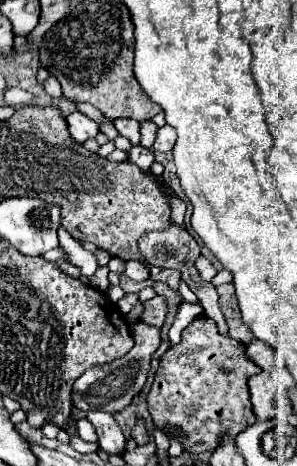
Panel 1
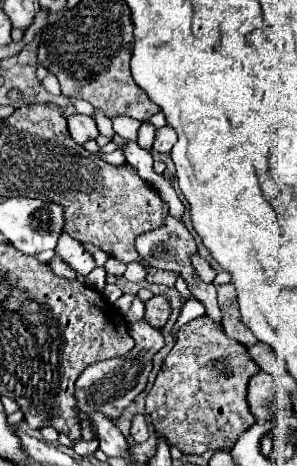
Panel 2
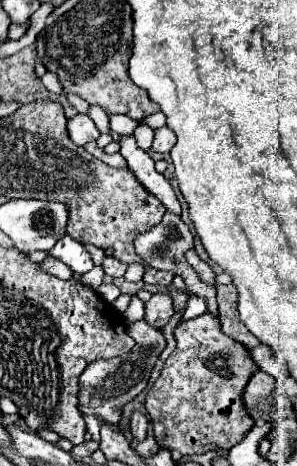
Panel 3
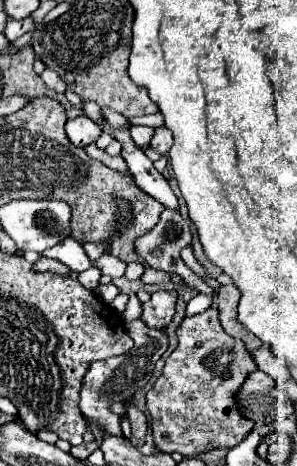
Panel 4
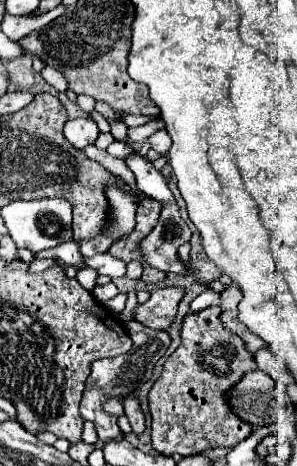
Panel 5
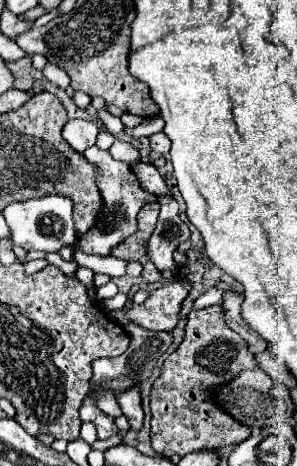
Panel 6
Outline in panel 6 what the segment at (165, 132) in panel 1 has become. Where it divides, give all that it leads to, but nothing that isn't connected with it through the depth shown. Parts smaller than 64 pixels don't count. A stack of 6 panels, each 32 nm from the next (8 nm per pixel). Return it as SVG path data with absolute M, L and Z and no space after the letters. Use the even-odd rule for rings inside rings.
M156 132L154 136L150 136L150 146L154 152L158 152L162 156L166 156L170 152L170 140L164 132Z

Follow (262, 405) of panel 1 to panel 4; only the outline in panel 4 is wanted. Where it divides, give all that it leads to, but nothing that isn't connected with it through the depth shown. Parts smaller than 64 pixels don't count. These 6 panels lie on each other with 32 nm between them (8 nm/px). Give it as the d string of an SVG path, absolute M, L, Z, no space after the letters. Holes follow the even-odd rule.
M262 370L252 372L252 376L248 376L246 384L238 392L240 410L244 412L244 416L254 420L256 424L274 422L274 386L276 384L272 376L264 374Z

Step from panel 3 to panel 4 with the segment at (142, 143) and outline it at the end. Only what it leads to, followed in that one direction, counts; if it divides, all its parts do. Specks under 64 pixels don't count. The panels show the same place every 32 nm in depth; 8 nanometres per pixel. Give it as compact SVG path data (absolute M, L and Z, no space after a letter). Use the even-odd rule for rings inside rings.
M132 126L130 136L134 138L134 142L136 142L138 148L148 150L150 140L152 140L152 136L154 136L154 128L148 128L148 126Z

